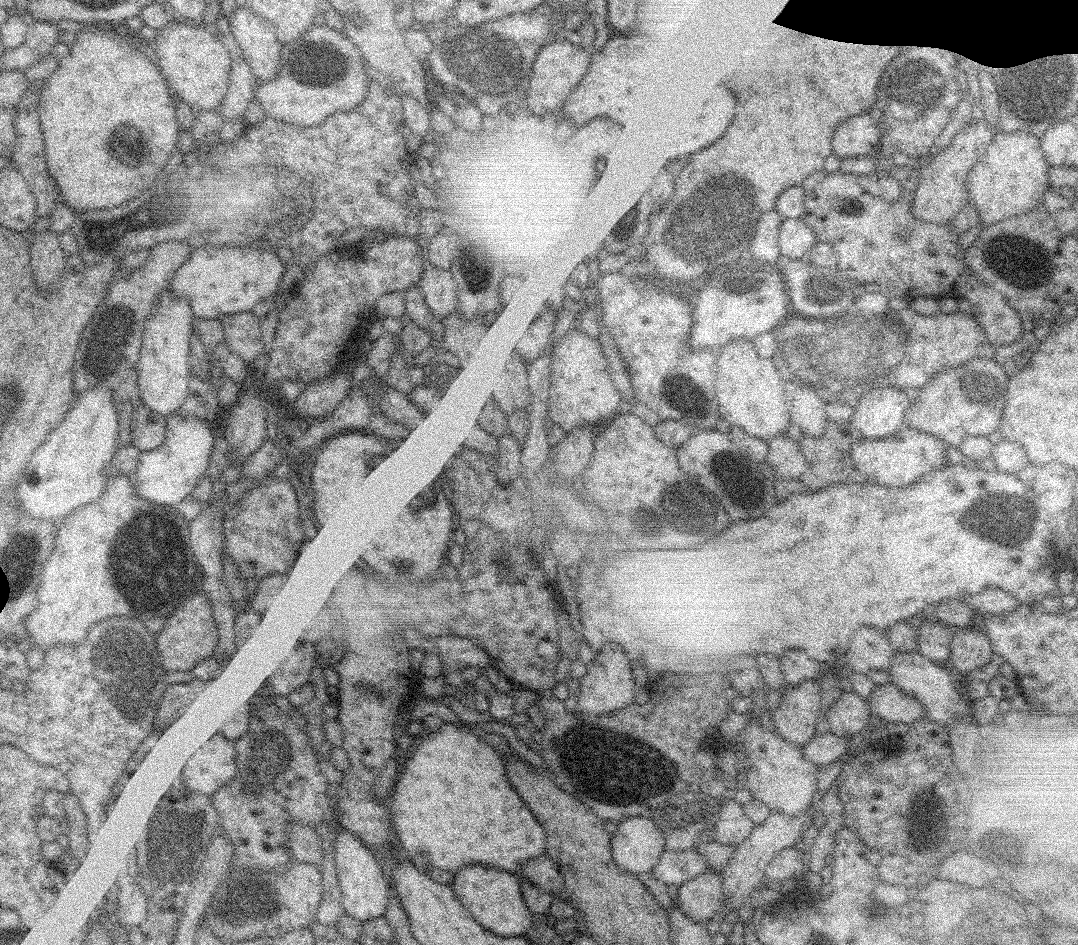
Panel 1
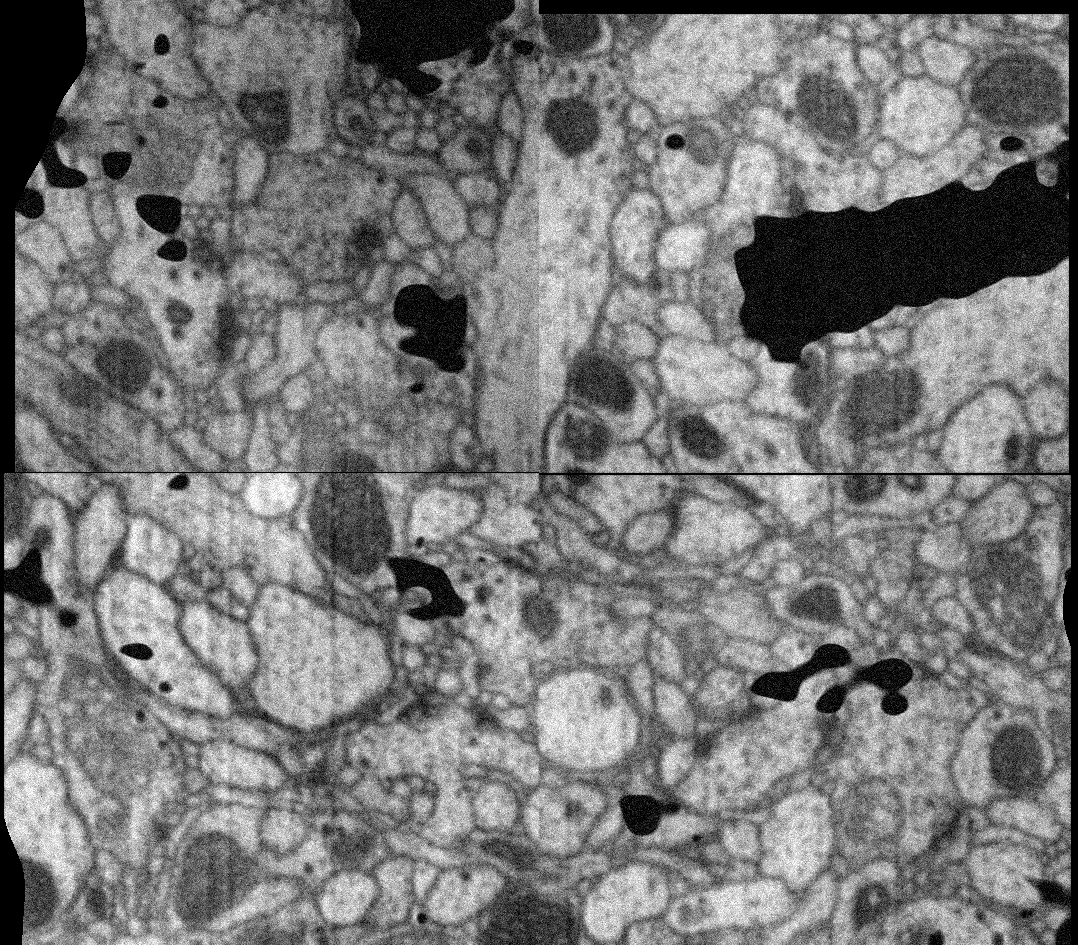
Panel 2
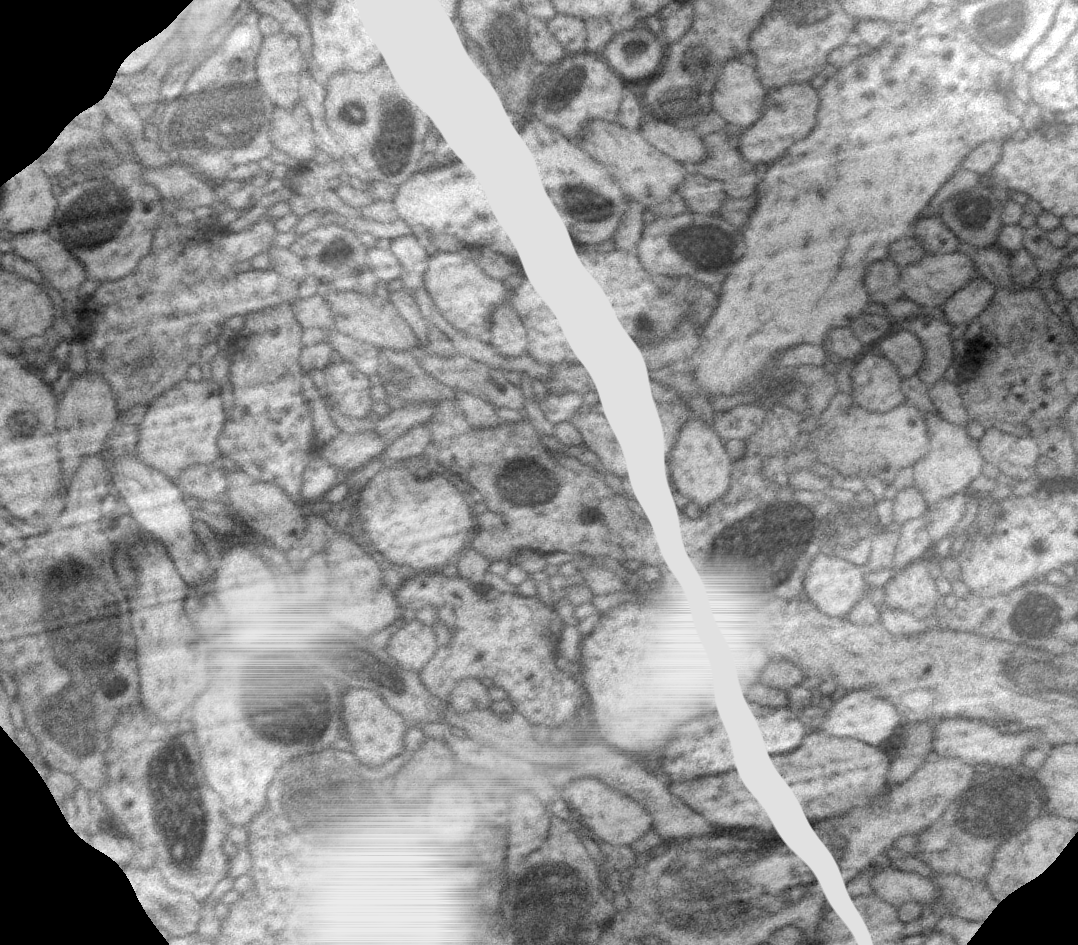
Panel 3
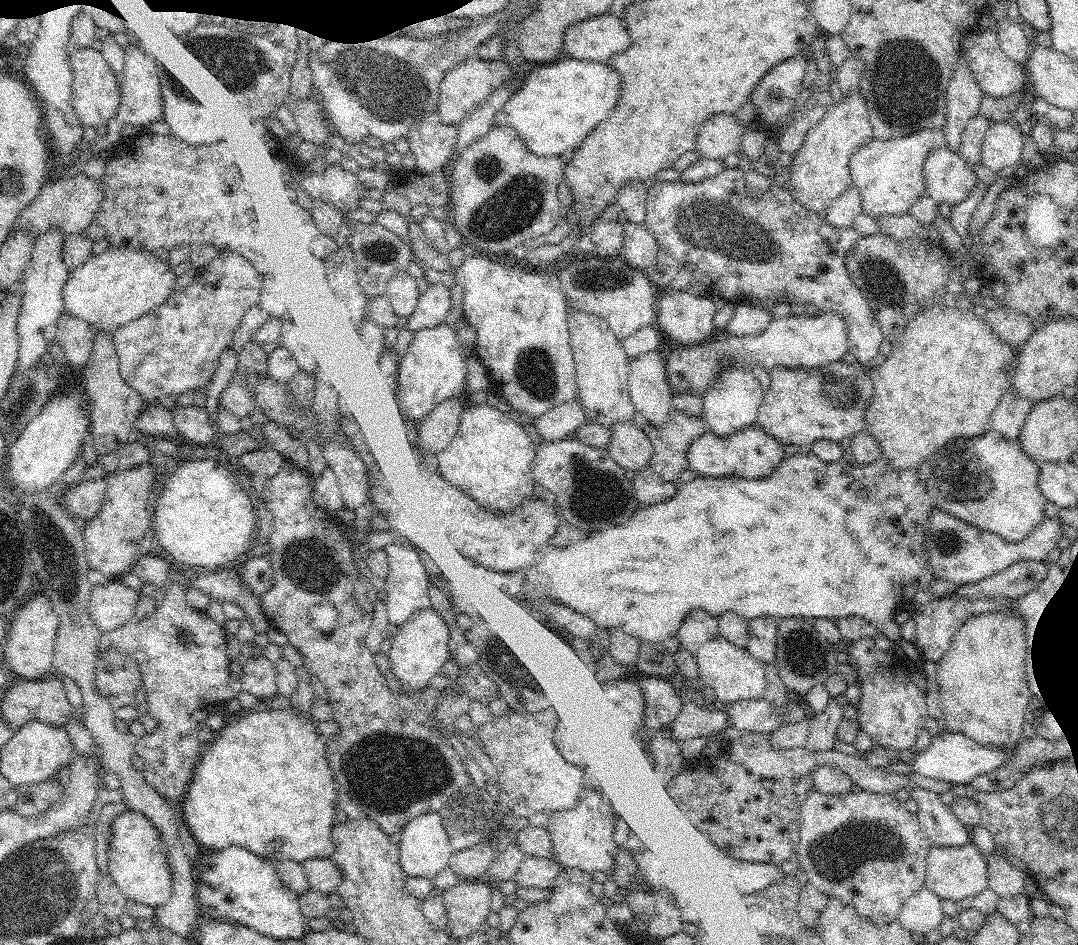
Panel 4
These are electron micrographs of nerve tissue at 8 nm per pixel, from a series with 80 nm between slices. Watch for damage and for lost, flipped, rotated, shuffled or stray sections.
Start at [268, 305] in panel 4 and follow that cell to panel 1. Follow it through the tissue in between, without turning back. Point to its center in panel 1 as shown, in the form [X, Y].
[438, 286]

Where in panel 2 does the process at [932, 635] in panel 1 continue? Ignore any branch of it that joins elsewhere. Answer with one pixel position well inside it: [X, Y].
[480, 189]

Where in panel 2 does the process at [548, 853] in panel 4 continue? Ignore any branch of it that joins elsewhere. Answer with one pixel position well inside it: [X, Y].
[297, 392]

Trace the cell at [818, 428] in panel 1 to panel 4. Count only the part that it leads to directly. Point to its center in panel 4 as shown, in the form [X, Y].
[651, 394]

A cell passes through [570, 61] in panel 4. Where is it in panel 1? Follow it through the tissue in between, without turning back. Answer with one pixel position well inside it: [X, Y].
[633, 79]

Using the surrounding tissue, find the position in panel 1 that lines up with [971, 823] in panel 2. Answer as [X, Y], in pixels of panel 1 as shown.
[254, 102]

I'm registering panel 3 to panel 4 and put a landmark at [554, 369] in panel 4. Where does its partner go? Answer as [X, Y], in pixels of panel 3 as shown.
[589, 183]

